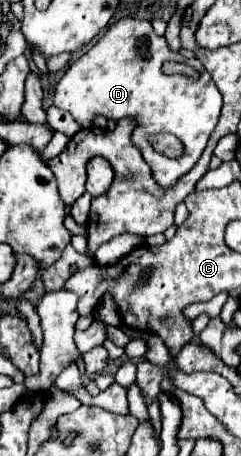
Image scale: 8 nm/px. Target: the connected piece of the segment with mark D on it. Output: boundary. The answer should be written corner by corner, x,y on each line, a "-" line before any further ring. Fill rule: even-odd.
129,16
121,18
99,38
91,50
87,50
67,68
55,88
53,104
69,112
83,128
89,128
97,114
103,114
111,120
135,116
139,126
133,132
133,144
137,144
137,148
143,152
155,182
161,188
171,188
195,166
201,152
205,150
205,144
219,120
221,94
199,60
189,62
201,74
199,80
187,76
165,76
161,72
165,60
179,62
183,56
169,50
165,38
153,32
151,22
-
161,132
177,136
187,150
187,158
171,160
165,154
155,152
149,144
149,136

